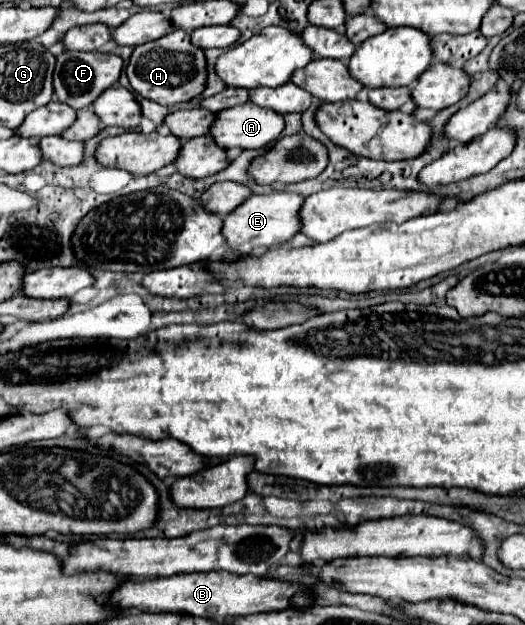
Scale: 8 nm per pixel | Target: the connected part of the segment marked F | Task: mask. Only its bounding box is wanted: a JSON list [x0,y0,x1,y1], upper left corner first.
[55,51,123,109]

